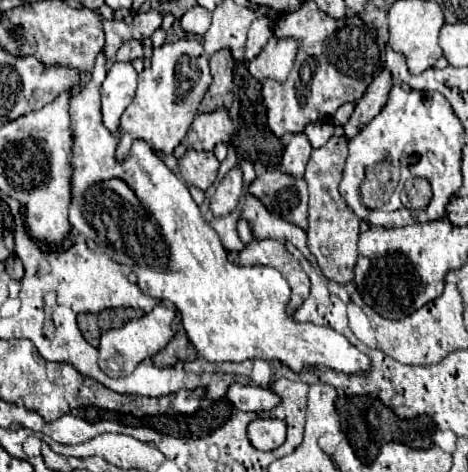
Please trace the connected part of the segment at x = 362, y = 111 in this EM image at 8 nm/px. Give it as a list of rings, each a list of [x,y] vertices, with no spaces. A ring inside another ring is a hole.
[[[383,69],[383,71],[373,79],[373,83],[367,87],[365,95],[357,101],[351,119],[349,119],[347,125],[343,127],[343,129],[345,129],[345,139],[353,139],[353,137],[385,107],[385,103],[387,103],[387,99],[389,99],[391,87],[393,87],[391,71],[389,71],[389,69]]]

